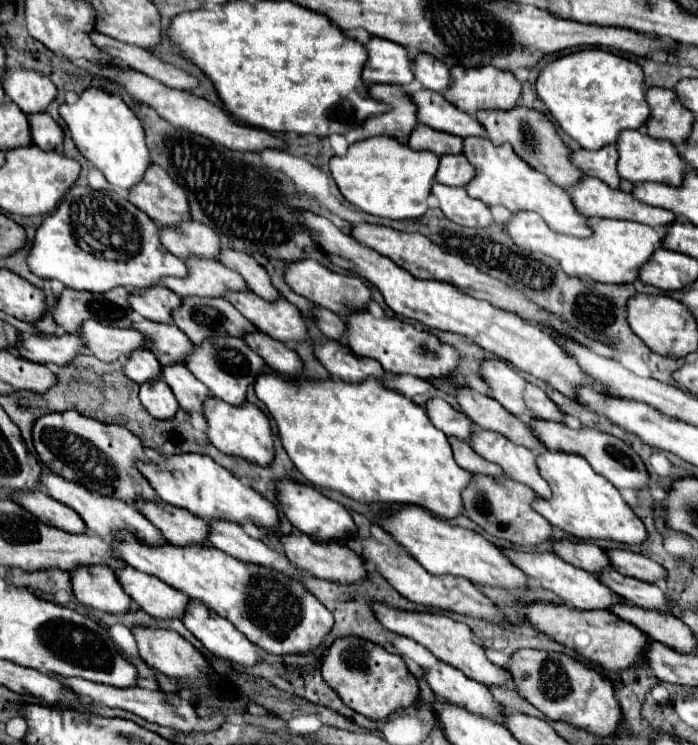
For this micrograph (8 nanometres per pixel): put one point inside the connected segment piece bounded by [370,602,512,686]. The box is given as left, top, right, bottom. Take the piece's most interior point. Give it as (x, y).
(451, 641)

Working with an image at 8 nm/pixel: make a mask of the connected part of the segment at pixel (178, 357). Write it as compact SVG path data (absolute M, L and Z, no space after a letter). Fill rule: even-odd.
M142 320L132 324L132 328L144 334L144 348L148 348L162 366L184 362L184 358L192 352L192 344L188 342L186 334L176 330L172 324Z

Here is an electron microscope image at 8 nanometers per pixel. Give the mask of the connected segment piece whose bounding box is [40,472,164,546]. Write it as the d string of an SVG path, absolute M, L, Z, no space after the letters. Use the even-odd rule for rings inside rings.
M42 472L40 474L40 484L46 488L46 494L66 506L70 506L72 510L76 510L80 514L80 518L86 522L86 526L96 532L98 536L102 536L104 540L110 540L112 538L112 530L118 530L118 528L126 528L126 530L132 530L136 536L140 536L142 542L148 542L148 544L164 544L164 538L160 538L160 532L152 526L152 522L148 522L132 504L126 504L126 502L120 502L116 498L108 498L108 496L102 496L100 492L94 492L94 490L88 490L86 486L80 486L76 482L68 482L64 480L62 476L54 474L54 472Z

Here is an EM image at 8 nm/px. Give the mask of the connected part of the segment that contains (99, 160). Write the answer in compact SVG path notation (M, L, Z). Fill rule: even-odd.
M90 86L78 94L74 104L60 106L60 118L66 122L70 136L84 158L90 160L110 184L128 190L140 182L144 170L150 166L148 146L144 142L140 120L134 116L120 94L110 94L102 88Z

